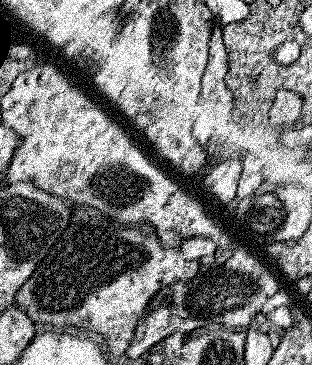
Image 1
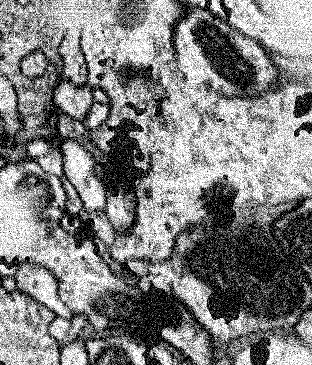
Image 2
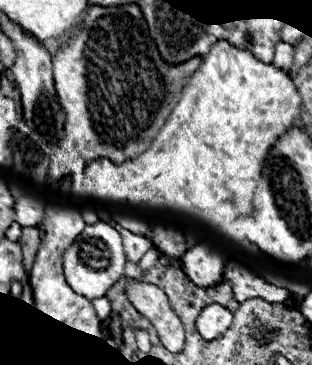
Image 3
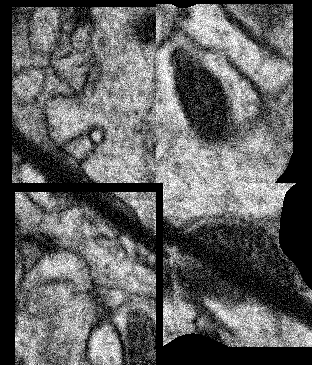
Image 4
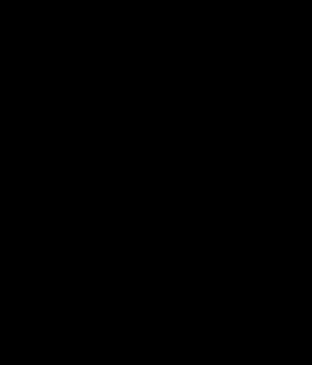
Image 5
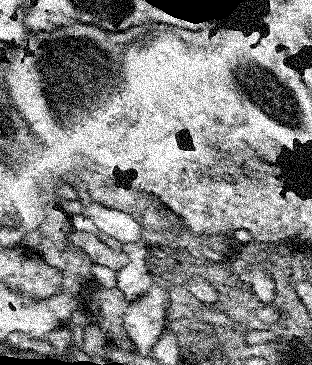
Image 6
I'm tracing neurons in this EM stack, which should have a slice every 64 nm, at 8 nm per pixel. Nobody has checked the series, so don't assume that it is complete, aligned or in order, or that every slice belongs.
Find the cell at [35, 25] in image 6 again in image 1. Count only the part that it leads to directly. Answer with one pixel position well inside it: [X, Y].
[12, 334]

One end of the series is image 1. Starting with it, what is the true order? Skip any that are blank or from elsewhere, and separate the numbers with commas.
1, 2, 3, 4, 6

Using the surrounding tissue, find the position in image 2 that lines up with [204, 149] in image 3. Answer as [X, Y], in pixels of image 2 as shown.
[239, 163]

